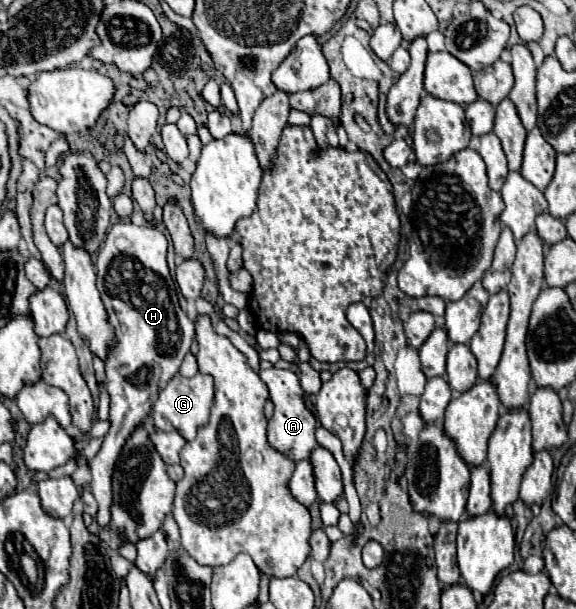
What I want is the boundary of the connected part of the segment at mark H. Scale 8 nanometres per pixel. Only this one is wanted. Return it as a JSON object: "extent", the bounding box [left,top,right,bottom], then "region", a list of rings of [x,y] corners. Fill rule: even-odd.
{"extent":[89,221,195,527],"region":[[[119,221],[109,231],[105,245],[97,255],[97,289],[111,327],[115,329],[115,349],[111,349],[111,357],[105,361],[107,391],[111,395],[111,429],[105,435],[99,453],[89,463],[93,473],[91,491],[99,503],[95,517],[99,527],[111,525],[111,475],[125,439],[147,419],[153,405],[151,397],[157,397],[159,387],[165,387],[179,371],[195,337],[195,325],[183,313],[177,291],[173,291],[175,281],[167,267],[167,245],[169,243],[157,229],[151,229],[149,235],[149,229],[143,233],[143,227]]]}

